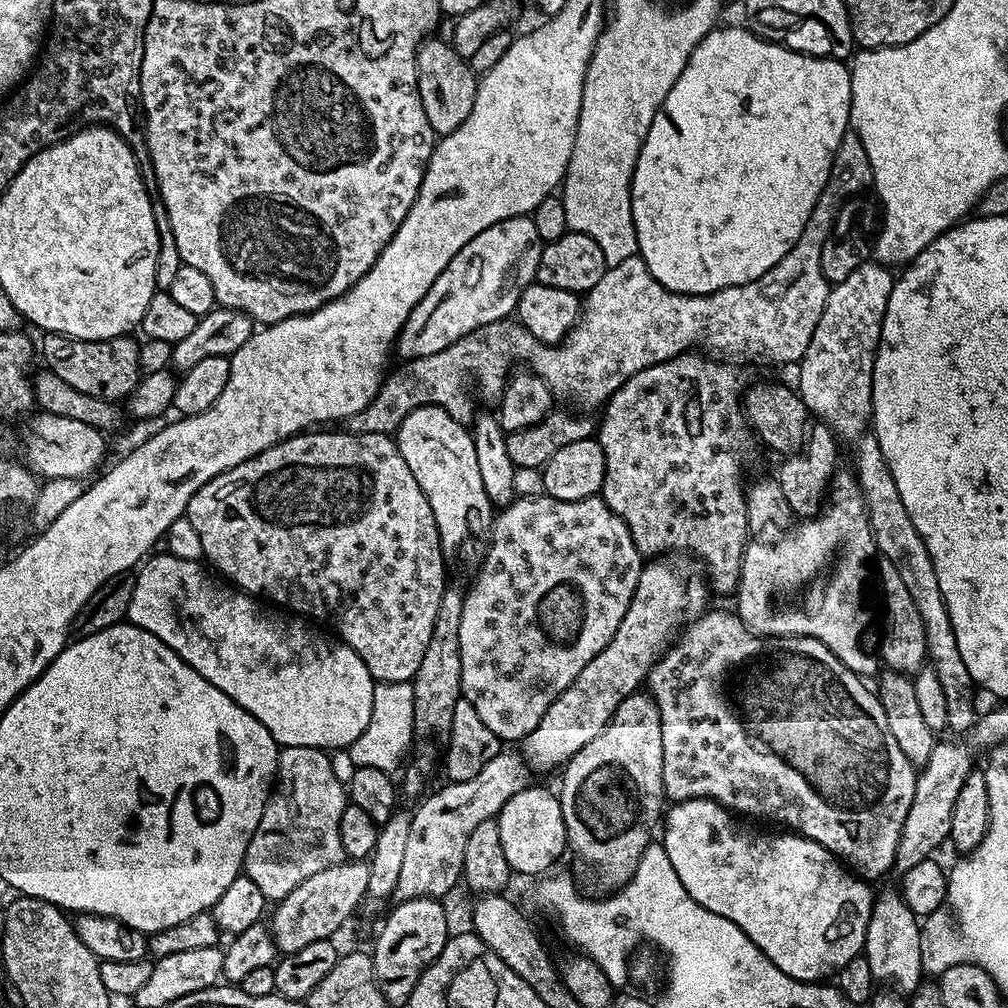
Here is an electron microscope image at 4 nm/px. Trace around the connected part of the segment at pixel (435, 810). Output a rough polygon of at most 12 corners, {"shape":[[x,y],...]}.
{"shape":[[502,750],[411,813],[399,899],[444,898],[530,769]]}

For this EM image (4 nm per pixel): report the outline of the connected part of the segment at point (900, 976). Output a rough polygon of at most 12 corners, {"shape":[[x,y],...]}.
{"shape":[[899,891],[867,913],[862,955],[881,985],[922,983],[921,921]]}

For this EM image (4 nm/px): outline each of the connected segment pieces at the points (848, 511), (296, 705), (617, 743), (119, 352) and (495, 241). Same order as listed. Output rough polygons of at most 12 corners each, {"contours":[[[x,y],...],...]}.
{"contours":[[[855,475],[777,544],[749,543],[734,611],[861,678],[877,555]],[[152,556],[137,624],[277,745],[344,750],[376,684],[349,644]],[[630,693],[563,765],[585,889],[632,880],[666,808],[662,720]],[[44,332],[47,371],[94,398],[123,401],[141,382],[131,335]],[[531,215],[470,238],[400,331],[405,361],[515,313],[536,279]]]}

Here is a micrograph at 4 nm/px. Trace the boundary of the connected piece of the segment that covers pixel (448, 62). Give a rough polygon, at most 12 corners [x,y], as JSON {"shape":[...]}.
{"shape":[[447,39],[416,51],[418,94],[437,137],[474,107],[477,73]]}

